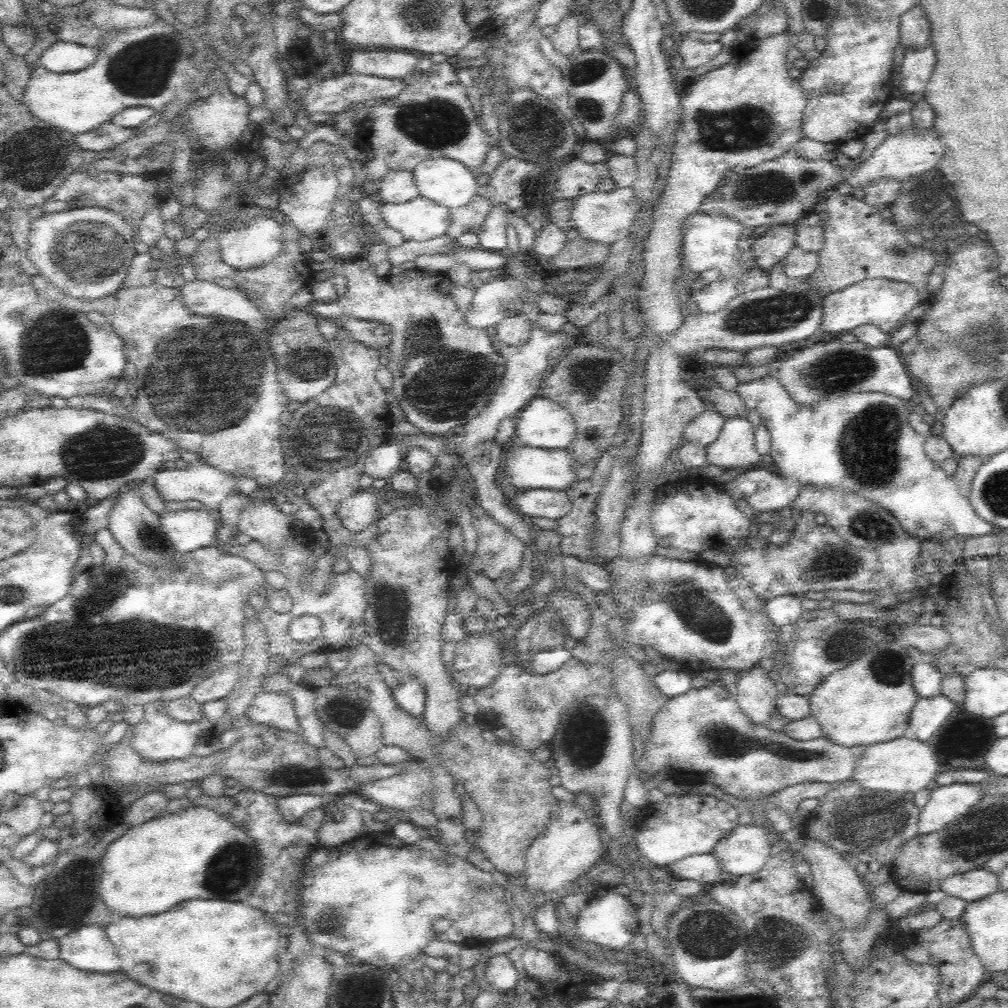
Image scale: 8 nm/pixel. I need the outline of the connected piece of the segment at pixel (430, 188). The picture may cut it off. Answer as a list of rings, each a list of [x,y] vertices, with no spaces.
[[[424,158],[424,162],[416,164],[414,182],[420,190],[420,196],[446,206],[448,210],[456,210],[472,202],[476,194],[476,176],[468,166],[456,162],[452,158]]]

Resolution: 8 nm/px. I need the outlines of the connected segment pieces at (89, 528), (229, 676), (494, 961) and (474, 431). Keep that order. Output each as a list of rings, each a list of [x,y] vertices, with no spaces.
[[[146,480],[134,482],[132,486],[122,486],[116,494],[112,494],[112,496],[108,496],[108,498],[100,500],[96,506],[92,506],[88,512],[82,514],[82,524],[80,524],[82,536],[96,536],[100,530],[106,530],[106,528],[110,526],[110,512],[112,512],[112,508],[114,508],[118,496],[122,496],[124,492],[130,492],[130,490],[134,490],[136,494],[140,494],[142,500],[146,502],[146,506],[148,506],[150,510],[158,512],[158,514],[162,514],[162,512],[174,508],[174,506],[170,506],[168,502],[164,502],[164,500],[160,498],[160,494],[158,494],[158,490],[156,490],[156,482],[152,482],[152,480],[150,480],[150,482],[146,482]]]
[[[238,660],[236,664],[224,666],[222,670],[218,668],[218,672],[204,678],[196,686],[196,690],[192,690],[190,696],[200,704],[226,698],[234,690],[234,686],[240,682],[240,668],[242,668],[242,660]]]
[[[500,954],[500,956],[488,956],[486,958],[486,982],[498,990],[500,994],[506,994],[510,990],[514,990],[520,982],[520,972],[514,968],[514,964],[510,962],[508,954]]]
[[[534,328],[532,336],[530,336],[530,342],[526,342],[522,346],[508,346],[506,342],[500,342],[500,336],[494,330],[490,332],[490,338],[492,338],[494,348],[504,358],[504,376],[502,376],[500,386],[494,390],[490,402],[486,404],[486,408],[480,412],[480,416],[466,424],[466,436],[458,444],[458,452],[454,448],[454,454],[458,458],[462,458],[462,454],[468,452],[476,442],[494,438],[498,434],[498,426],[500,426],[500,422],[504,418],[516,420],[520,416],[522,408],[528,406],[536,398],[536,394],[538,394],[540,388],[544,388],[546,358],[550,356],[550,352],[556,350],[558,346],[562,346],[562,344],[574,344],[574,338],[570,334],[566,334],[566,332],[544,332],[544,330],[538,330],[538,328]]]

